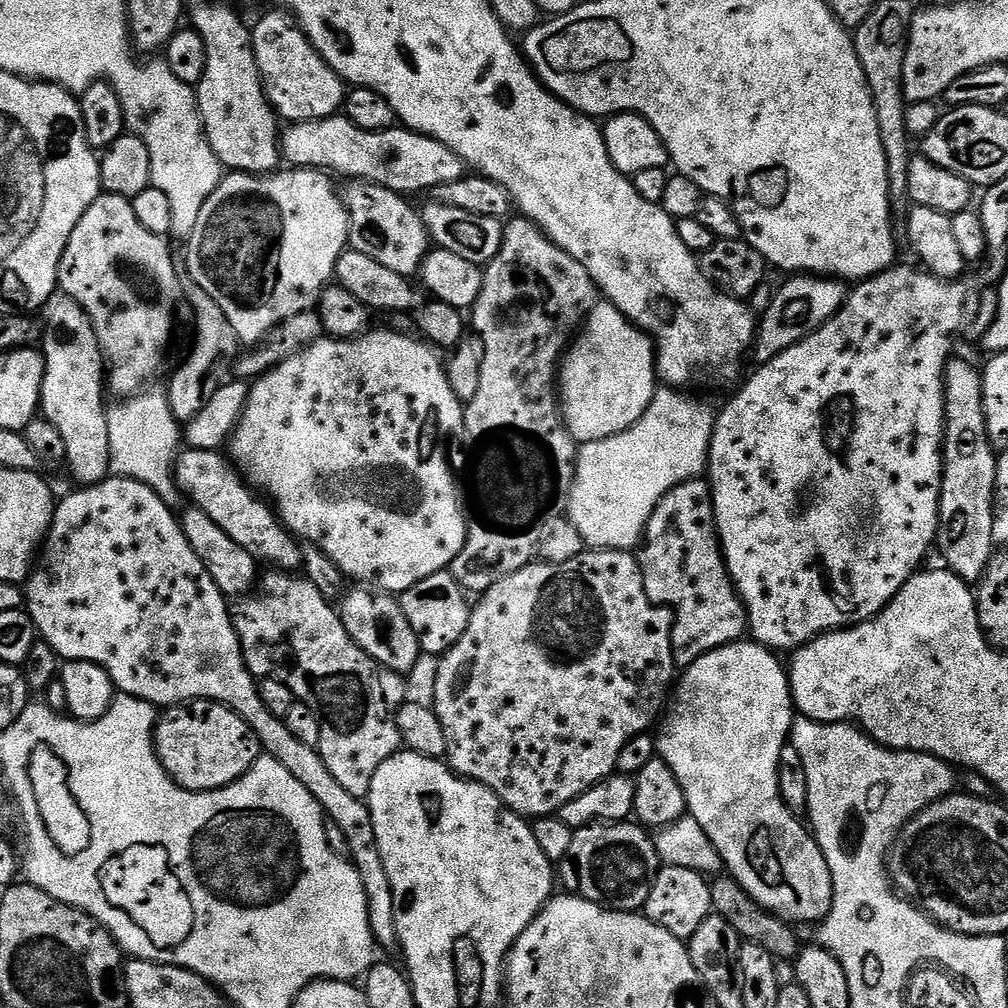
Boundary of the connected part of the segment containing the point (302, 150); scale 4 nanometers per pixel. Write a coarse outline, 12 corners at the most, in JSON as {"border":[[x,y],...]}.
{"border":[[343,114],[289,123],[292,168],[401,194],[466,174],[433,136],[362,130]]}

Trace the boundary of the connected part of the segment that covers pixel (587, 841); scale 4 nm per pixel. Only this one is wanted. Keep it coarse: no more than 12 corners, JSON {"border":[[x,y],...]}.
{"border":[[639,823],[573,831],[558,880],[636,912],[660,867]]}

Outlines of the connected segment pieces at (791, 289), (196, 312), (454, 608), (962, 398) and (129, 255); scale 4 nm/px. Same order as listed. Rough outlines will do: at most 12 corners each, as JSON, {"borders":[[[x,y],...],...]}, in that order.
{"borders":[[[796,274],[758,320],[757,365],[814,334],[850,293]],[[189,283],[192,345],[166,395],[177,421],[193,420],[204,379],[230,329],[202,286]],[[445,570],[399,593],[421,653],[466,634],[473,605]],[[978,368],[944,370],[935,551],[979,585],[994,555],[997,449]],[[127,196],[74,226],[59,291],[82,306],[106,388],[163,366],[182,300],[167,242]]]}

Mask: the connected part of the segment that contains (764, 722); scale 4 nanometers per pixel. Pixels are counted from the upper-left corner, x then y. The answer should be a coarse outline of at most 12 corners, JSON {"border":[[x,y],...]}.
{"border":[[748,638],[683,669],[656,755],[748,897],[832,909],[778,790],[792,688]]}

